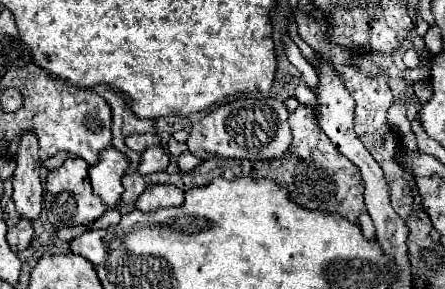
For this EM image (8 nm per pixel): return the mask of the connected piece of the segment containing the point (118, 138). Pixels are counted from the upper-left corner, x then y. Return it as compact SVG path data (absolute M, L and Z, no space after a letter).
M93 87L97 95L103 95L107 103L113 109L113 145L121 151L121 147L127 147L123 141L131 133L157 133L155 121L139 119L131 111L131 103L123 99L123 95L115 95L109 87Z

